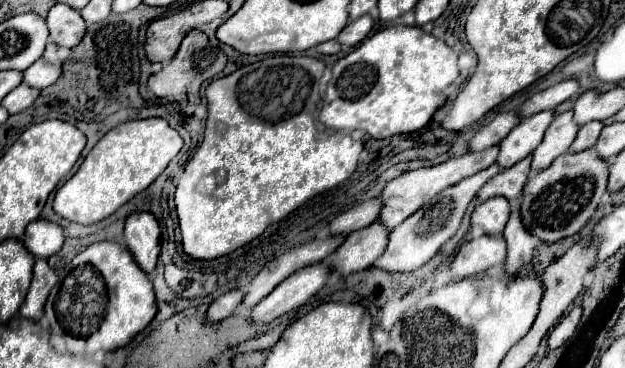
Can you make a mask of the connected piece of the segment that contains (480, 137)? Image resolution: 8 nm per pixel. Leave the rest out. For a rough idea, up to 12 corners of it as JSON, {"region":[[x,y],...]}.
{"region":[[503,112],[483,126],[469,150],[499,144],[517,124],[517,112]]}

